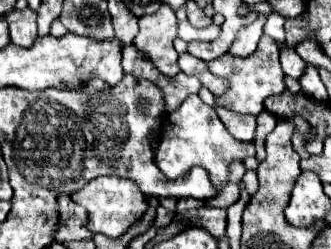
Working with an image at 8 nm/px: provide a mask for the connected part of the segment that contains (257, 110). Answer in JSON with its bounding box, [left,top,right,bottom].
[208,35,284,115]

